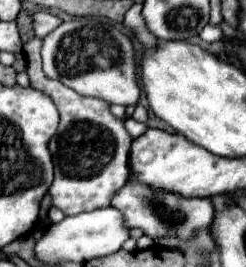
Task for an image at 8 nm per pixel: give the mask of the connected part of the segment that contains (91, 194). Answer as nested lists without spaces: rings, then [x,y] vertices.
[[[33,38],[23,46],[23,54],[27,58],[27,76],[29,84],[35,90],[45,92],[57,106],[61,114],[61,122],[57,134],[49,142],[49,150],[53,154],[55,164],[55,180],[51,186],[53,206],[61,208],[67,216],[75,216],[79,212],[95,210],[101,206],[109,206],[111,194],[123,186],[129,176],[129,148],[131,138],[123,126],[123,120],[117,120],[109,112],[109,104],[99,98],[85,98],[75,90],[63,86],[59,80],[51,80],[41,70],[39,58],[41,40]]]

